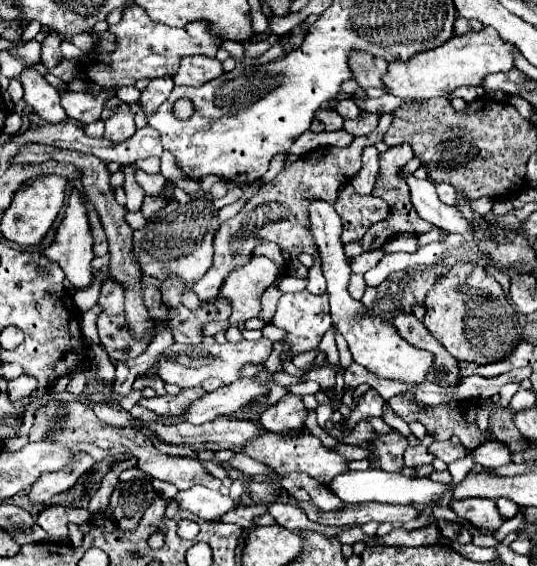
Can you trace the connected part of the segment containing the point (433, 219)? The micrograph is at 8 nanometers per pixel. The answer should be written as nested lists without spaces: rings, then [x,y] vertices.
[[[399,171],[397,175],[409,185],[411,203],[413,203],[413,207],[421,219],[425,219],[425,221],[429,221],[429,223],[433,223],[445,231],[461,233],[467,241],[471,241],[469,223],[457,215],[455,207],[449,207],[449,205],[439,201],[431,181],[417,179],[415,175],[405,175],[403,171]]]

